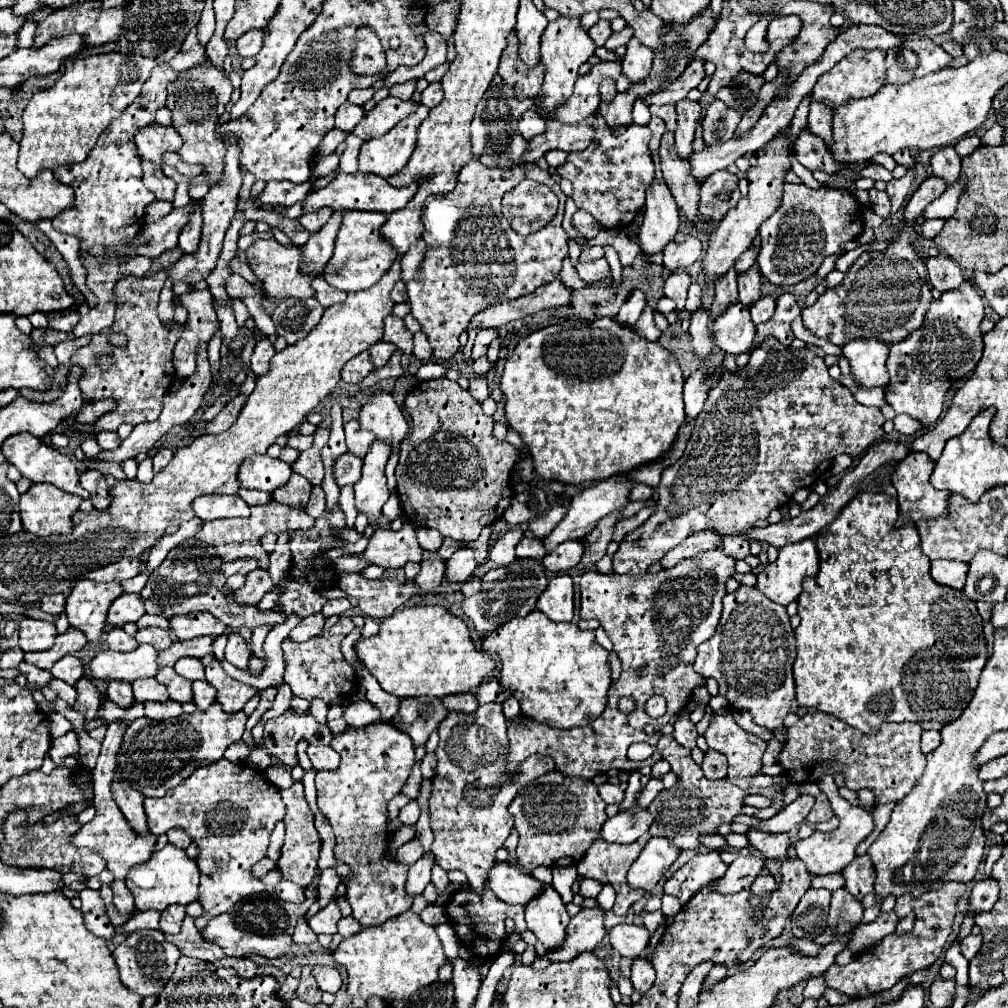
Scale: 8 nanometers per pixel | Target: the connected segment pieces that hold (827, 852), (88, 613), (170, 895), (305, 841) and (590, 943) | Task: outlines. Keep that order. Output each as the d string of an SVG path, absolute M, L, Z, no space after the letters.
M823 775L817 781L819 789L827 796L835 815L839 817L839 827L835 831L823 833L815 831L811 837L797 841L795 851L797 857L807 865L807 869L811 869L811 873L815 875L827 875L827 873L839 873L845 865L849 865L855 857L855 847L873 831L873 815L869 815L865 809L861 807L853 807L849 805L839 794L838 787L831 775Z
M91 579L77 581L65 605L69 623L77 629L83 629L89 641L97 641L103 635L107 611L119 595L123 595L123 587L117 581L111 583L97 583Z
M167 843L161 851L155 851L149 861L135 865L129 875L127 875L127 887L135 897L135 907L137 911L165 911L169 905L181 903L189 905L197 901L197 891L199 891L199 867L197 863L187 857L185 849L179 849L171 843Z
M293 783L291 787L283 789L281 799L287 805L287 817L283 819L287 831L285 831L285 841L281 847L281 857L277 861L277 869L283 875L283 879L289 879L301 887L309 887L309 883L317 871L321 839L319 839L319 833L313 825L313 813L311 813L311 809L305 801L305 795L303 795L303 783Z
M601 907L581 909L569 921L565 941L557 947L555 953L545 953L543 957L537 957L533 961L533 969L541 971L541 969L547 969L555 961L571 961L573 957L577 957L585 951L595 951L597 943L601 943L605 937L603 915L605 915L605 911Z

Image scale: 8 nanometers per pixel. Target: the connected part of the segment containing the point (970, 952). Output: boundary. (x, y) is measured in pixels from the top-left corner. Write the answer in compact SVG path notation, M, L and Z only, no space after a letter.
M969 935L969 937L961 939L959 949L961 949L965 959L973 959L975 953L981 949L981 935Z

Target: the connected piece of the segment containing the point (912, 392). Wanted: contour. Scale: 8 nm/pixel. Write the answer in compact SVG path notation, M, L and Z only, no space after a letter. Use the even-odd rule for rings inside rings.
M971 281L959 289L951 289L935 299L923 319L923 325L909 333L903 341L891 345L887 369L891 381L885 387L887 403L897 413L907 413L919 419L925 427L935 425L943 411L943 401L953 381L965 379L981 359L983 333L981 321L985 319L985 301ZM899 365L905 367L905 379L899 379Z

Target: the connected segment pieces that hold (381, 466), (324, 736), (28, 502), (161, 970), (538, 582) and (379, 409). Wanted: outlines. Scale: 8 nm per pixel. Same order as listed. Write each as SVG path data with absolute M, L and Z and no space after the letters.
M375 439L365 455L363 475L355 485L357 511L365 513L369 521L377 521L381 517L381 507L391 495L385 479L385 465L389 455L391 455L391 445L385 443L383 439Z
M285 711L265 723L263 749L285 767L297 765L297 743L301 739L309 745L329 745L331 737L327 723L319 723L311 715L297 715L293 711Z
M49 483L31 485L19 501L23 531L39 537L71 533L71 515L79 509L81 501L81 497L65 493Z
M141 929L131 933L113 953L115 963L119 967L119 975L123 985L127 985L131 991L139 993L141 997L149 997L155 995L159 997L163 987L167 985L167 981L173 977L177 959L181 957L179 949L175 949L175 945L165 941L165 935L161 931L149 931L149 929Z
M515 559L513 563L509 563L505 567L495 567L495 569L487 571L481 577L481 581L483 581L481 589L475 595L463 599L461 609L473 621L477 633L481 637L485 637L493 629L501 627L503 623L515 619L515 617L527 617L527 613L531 613L535 609L539 595L545 591L547 583L549 583L549 573L543 567L541 559Z
M383 389L369 395L367 403L361 407L359 421L363 429L375 433L377 437L383 437L385 441L391 441L393 447L399 445L407 433L407 421L403 419L403 413L399 411L391 393Z

